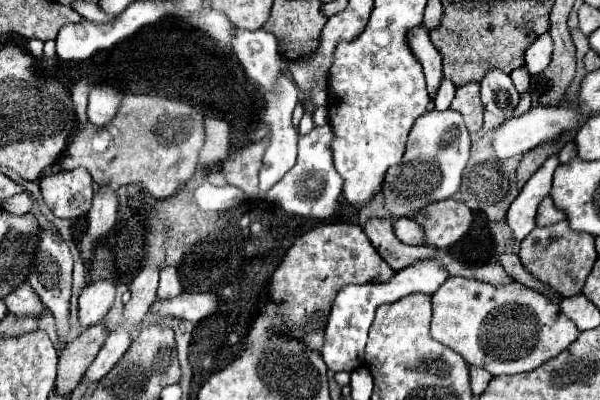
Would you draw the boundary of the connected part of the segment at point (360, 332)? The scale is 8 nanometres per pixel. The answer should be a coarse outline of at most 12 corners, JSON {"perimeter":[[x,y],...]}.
{"perimeter":[[418,261],[386,283],[349,284],[332,303],[320,349],[328,369],[364,365],[374,311],[448,279]]}

